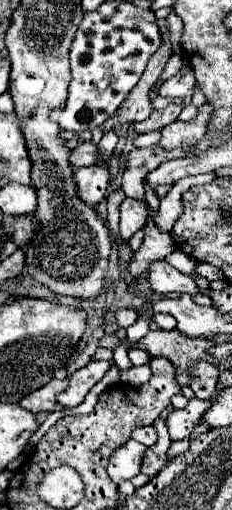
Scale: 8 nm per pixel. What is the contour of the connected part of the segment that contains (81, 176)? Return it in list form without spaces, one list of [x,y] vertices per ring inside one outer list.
[[[86,166],[86,168],[78,168],[74,172],[74,182],[76,182],[76,190],[78,190],[78,198],[90,206],[96,208],[104,196],[106,196],[106,182],[110,180],[110,172],[104,166]]]

